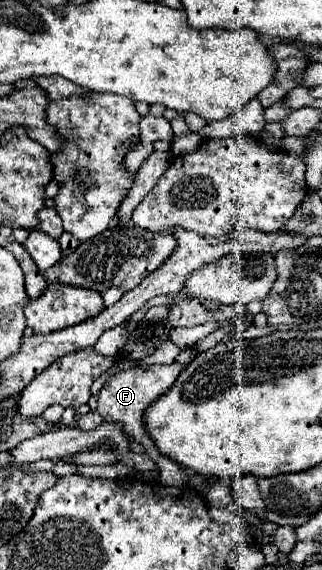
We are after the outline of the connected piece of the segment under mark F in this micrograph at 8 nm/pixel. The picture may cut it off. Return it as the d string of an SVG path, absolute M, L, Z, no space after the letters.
M170 363L170 365L150 365L150 367L132 367L132 369L124 369L112 377L106 379L106 383L102 385L100 393L98 393L98 413L102 415L104 421L118 421L124 425L126 431L132 433L132 439L142 443L146 447L148 457L158 465L160 471L160 483L166 485L186 485L186 475L182 471L182 467L174 461L170 461L166 455L158 455L158 449L152 441L152 437L146 431L146 423L144 423L144 413L146 409L158 401L176 381L176 377L180 375L184 367L180 363Z

